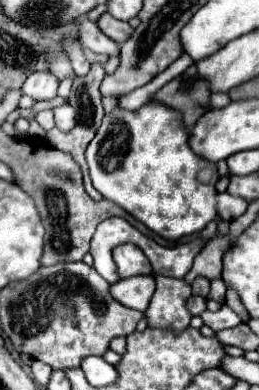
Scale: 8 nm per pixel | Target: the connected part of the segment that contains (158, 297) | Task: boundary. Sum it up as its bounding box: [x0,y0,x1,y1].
[145,276,191,332]

